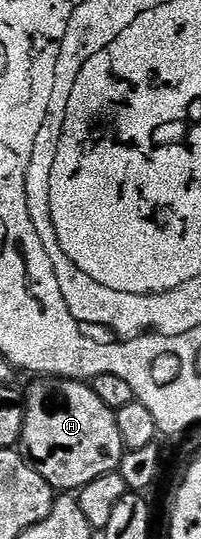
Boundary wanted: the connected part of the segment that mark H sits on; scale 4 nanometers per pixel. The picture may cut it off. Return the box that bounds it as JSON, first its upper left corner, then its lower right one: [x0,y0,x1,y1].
[20,377,124,493]

